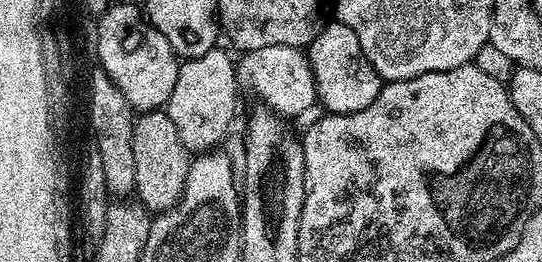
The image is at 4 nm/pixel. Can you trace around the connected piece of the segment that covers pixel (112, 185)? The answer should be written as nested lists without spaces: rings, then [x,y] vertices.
[[[104,71],[92,73],[90,82],[90,120],[94,143],[101,155],[102,172],[105,174],[107,195],[112,198],[128,198],[136,190],[134,170],[134,110],[126,102],[126,94],[114,86],[114,82]]]

